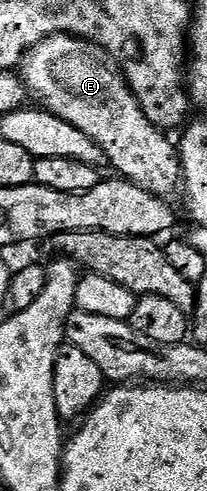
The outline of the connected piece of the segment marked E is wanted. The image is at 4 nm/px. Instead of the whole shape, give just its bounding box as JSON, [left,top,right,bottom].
[19,34,182,198]

